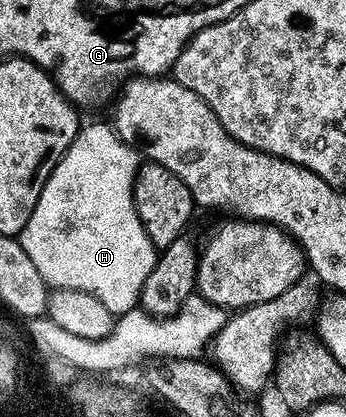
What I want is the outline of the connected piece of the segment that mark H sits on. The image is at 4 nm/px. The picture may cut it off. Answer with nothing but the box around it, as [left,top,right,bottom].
[21,123,156,314]

